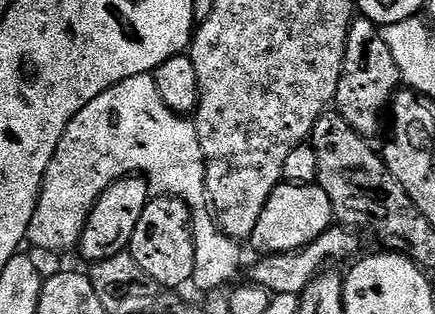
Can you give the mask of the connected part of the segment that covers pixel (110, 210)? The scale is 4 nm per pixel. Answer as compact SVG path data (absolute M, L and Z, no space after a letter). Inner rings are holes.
M133 173L111 183L100 195L94 209L83 220L78 252L89 264L100 263L115 255L123 255L128 251L128 242L134 237L134 229L142 217L142 209L146 209L150 198L147 179Z

